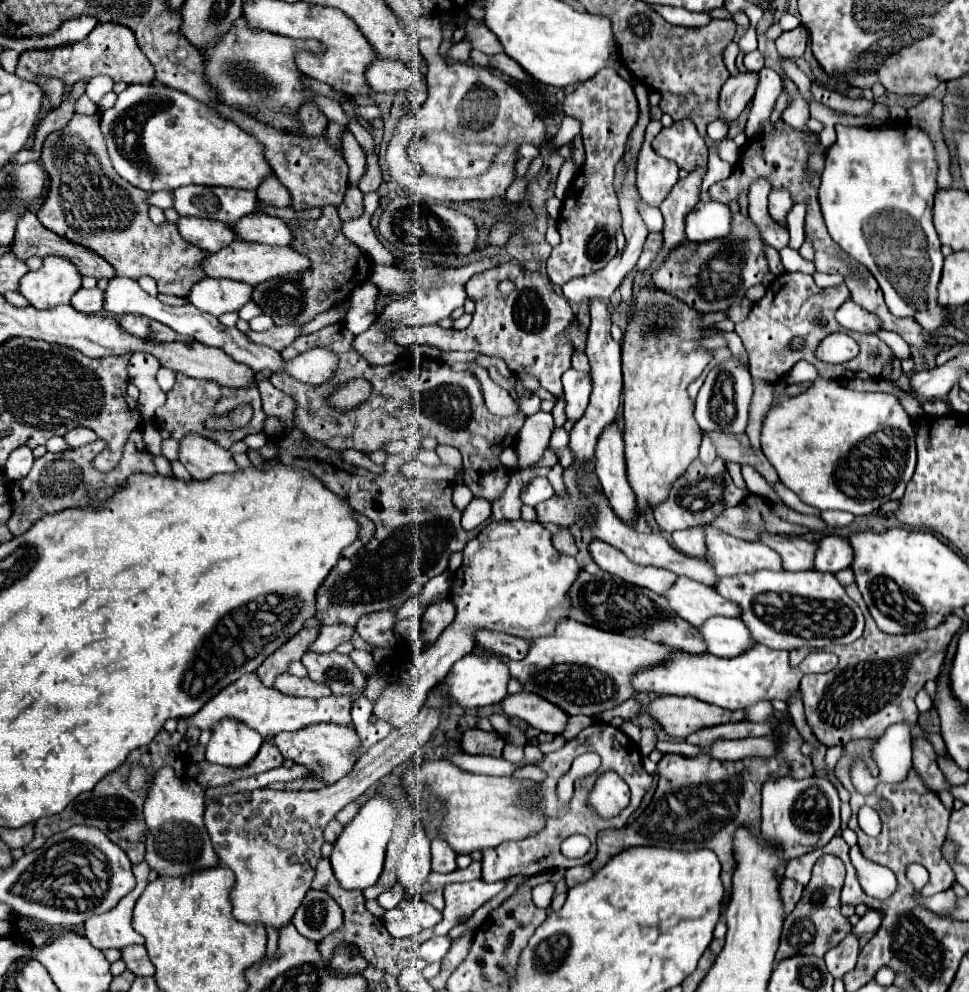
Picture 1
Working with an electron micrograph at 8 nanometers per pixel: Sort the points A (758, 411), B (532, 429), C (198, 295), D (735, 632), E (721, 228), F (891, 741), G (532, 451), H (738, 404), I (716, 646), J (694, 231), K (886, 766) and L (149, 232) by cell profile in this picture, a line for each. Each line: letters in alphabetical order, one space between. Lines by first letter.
A
B G
C
D I
E J
F K
H
L

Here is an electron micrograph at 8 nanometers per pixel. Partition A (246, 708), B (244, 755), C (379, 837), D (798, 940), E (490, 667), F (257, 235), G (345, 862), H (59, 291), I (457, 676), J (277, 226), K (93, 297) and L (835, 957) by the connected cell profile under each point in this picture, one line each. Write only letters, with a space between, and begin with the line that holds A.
A
B
C G
D
E I
F J
H
K
L

